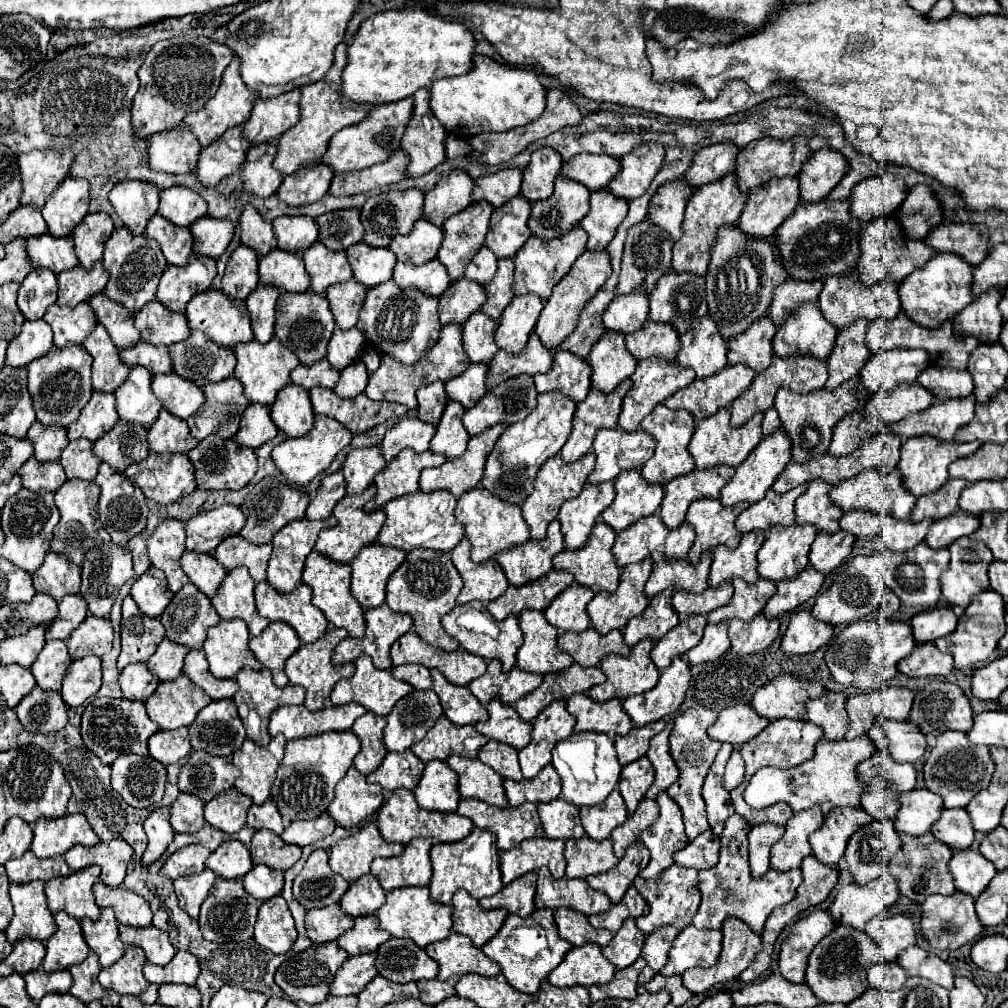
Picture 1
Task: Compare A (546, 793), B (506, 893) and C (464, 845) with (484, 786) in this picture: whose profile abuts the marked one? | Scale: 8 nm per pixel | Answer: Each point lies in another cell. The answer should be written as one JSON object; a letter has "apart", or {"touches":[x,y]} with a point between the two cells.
{"A":{"touches":[505,792]},"B":"apart","C":"apart"}

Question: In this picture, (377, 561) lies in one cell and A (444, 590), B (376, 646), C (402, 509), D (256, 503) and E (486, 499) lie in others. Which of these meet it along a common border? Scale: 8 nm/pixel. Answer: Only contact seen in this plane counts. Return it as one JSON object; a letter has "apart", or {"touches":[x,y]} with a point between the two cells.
{"A":{"touches":[391,574]},"B":{"touches":[375,606]},"C":{"touches":[391,546]},"D":"apart","E":"apart"}

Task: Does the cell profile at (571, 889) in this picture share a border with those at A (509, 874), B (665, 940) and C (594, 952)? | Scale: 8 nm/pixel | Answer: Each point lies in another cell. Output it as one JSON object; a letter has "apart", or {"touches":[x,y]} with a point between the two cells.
{"A":{"touches":[550,872]},"B":"apart","C":"apart"}

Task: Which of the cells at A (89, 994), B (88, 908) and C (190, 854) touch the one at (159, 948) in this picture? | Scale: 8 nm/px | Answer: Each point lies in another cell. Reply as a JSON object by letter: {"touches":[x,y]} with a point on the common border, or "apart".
{"A":"apart","B":"apart","C":"apart"}

